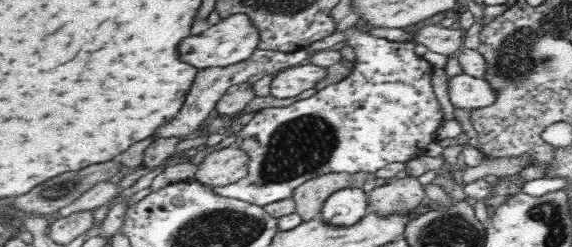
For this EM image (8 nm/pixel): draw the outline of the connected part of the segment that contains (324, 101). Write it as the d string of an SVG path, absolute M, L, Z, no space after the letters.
M352 26L340 33L330 34L313 44L308 45L305 49L309 54L319 51L333 48L335 44L341 44L352 46L355 52L355 60L353 70L341 81L330 84L325 88L318 90L313 96L305 99L300 99L294 102L290 106L285 107L269 107L257 111L251 120L243 126L241 132L237 133L235 146L244 150L250 158L248 164L248 175L233 182L233 184L227 184L227 186L209 186L209 189L213 189L217 195L225 197L227 199L237 199L246 203L251 203L260 207L264 207L266 204L276 203L279 200L285 200L292 198L293 191L301 186L308 180L313 180L317 176L329 174L329 172L348 172L349 174L356 174L357 172L365 172L373 175L377 170L381 170L387 164L393 162L406 163L409 159L420 156L425 152L428 144L434 142L435 132L437 128L443 124L443 113L441 106L435 93L433 93L433 86L431 85L431 74L434 67L425 61L422 57L419 57L414 51L415 40L401 40L401 42L393 42L393 40L379 39L378 37L372 37L368 31L357 26Z

